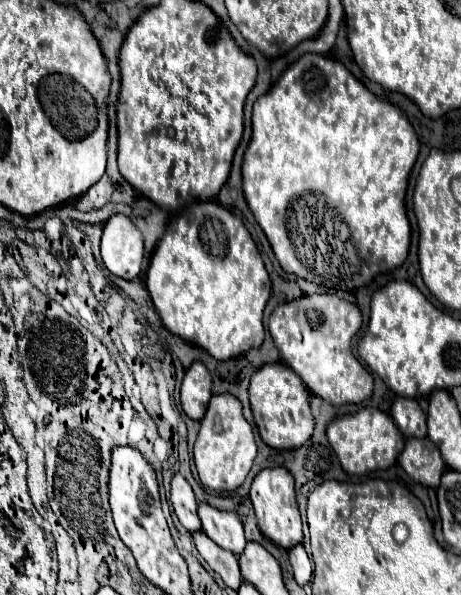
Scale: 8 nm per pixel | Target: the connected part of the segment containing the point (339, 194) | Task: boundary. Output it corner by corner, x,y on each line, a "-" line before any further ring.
303,54
295,64
291,64
283,76
277,80
275,86
267,94
263,94
255,104
253,104
253,138
245,150
243,156
243,194
245,200
257,220
257,224
263,228
281,268
287,274
301,276
313,284
321,284
325,288
333,290
347,290
355,292
363,284
367,284
373,276
389,272
399,268
407,254
409,254
409,238
411,238
411,228
409,220
405,214
405,190
407,190
407,178
409,172
417,160
419,154
419,140
415,136
415,130
411,128
409,120
405,114
391,106
381,102
375,94
371,94
341,62
319,56
319,54

